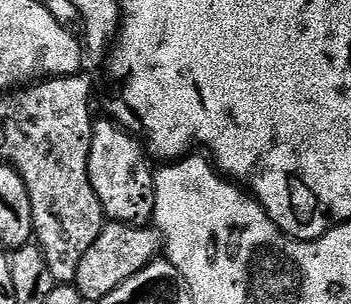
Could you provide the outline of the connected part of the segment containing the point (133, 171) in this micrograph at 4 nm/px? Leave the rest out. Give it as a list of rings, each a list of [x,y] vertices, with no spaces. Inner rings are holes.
[[[109,119],[106,120],[94,120],[94,133],[90,139],[88,170],[92,190],[107,221],[135,226],[149,225],[154,218],[154,172],[146,165],[144,152],[142,157],[138,149],[139,141]]]

